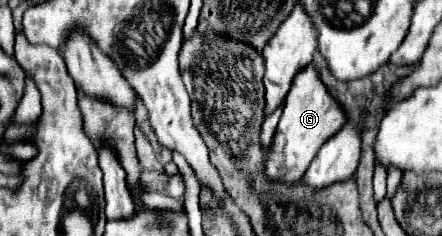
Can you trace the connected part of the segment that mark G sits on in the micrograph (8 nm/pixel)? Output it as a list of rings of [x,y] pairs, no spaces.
[[[308,63],[302,71],[296,73],[292,87],[286,95],[286,107],[266,159],[266,175],[272,181],[286,181],[286,183],[300,179],[306,173],[318,149],[324,145],[324,141],[334,133],[338,133],[346,121],[348,117],[342,105],[328,93],[316,65]]]

